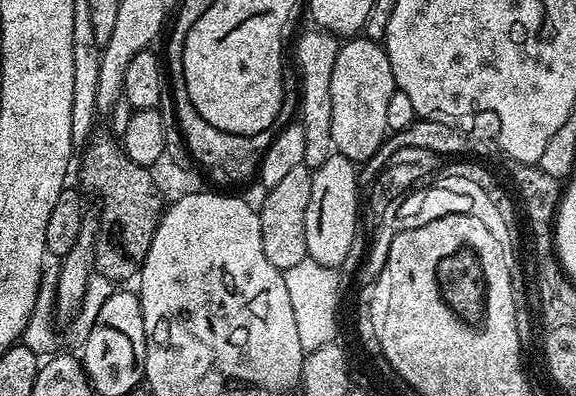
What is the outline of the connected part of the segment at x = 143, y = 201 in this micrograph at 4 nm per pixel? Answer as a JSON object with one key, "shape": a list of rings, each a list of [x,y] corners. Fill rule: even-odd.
{"shape":[[[101,131],[96,132],[84,149],[79,169],[80,188],[98,195],[101,201],[94,270],[109,281],[127,283],[140,272],[150,250],[154,233],[161,221],[165,203],[150,170],[134,161],[121,148],[120,142]]]}

